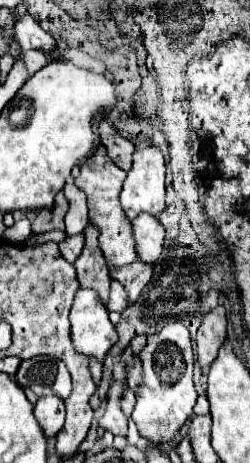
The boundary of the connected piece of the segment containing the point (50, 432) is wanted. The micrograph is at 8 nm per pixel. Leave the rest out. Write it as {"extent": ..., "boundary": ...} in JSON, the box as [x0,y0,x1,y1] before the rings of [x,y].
{"extent":[34,396,64,438],"boundary":[[[42,396],[34,406],[34,416],[38,418],[44,434],[50,438],[58,434],[64,426],[64,400],[56,396]]]}

